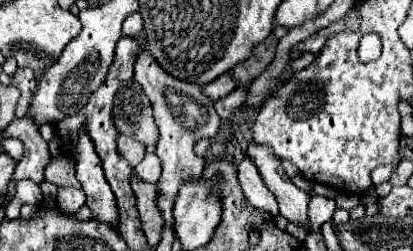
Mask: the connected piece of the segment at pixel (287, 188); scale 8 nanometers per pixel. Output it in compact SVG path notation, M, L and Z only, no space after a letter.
M250 145L246 155L252 157L252 161L258 167L268 189L276 195L280 215L286 217L290 223L302 225L310 233L310 219L308 219L310 195L306 191L298 189L290 181L290 177L284 173L284 169L280 165L280 159L272 151L268 151L268 147Z

